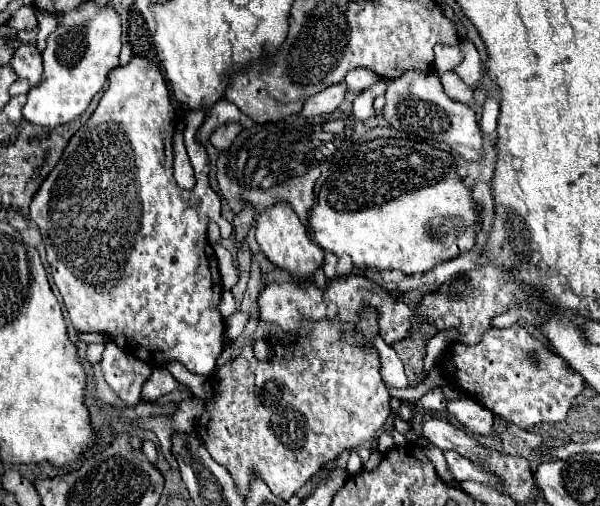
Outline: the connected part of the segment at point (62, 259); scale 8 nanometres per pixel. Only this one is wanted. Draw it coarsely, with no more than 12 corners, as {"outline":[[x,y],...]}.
{"outline":[[133,57],[35,193],[71,323],[207,377],[225,347],[195,141]]}

